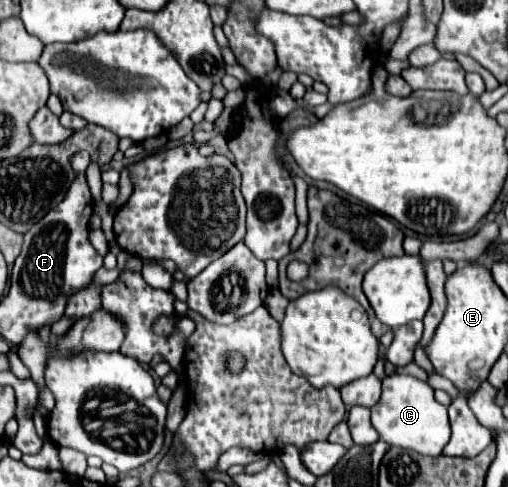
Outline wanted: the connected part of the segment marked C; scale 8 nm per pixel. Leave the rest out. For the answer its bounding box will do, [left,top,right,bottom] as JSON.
[372,374,450,456]

